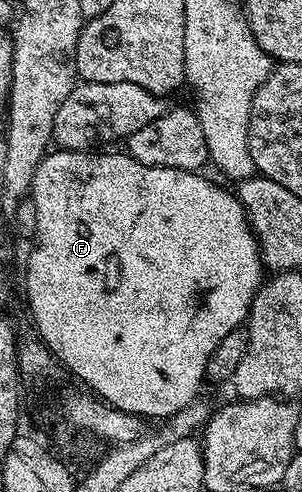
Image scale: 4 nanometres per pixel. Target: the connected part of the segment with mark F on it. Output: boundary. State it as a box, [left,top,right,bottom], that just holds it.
[27,148,265,419]

